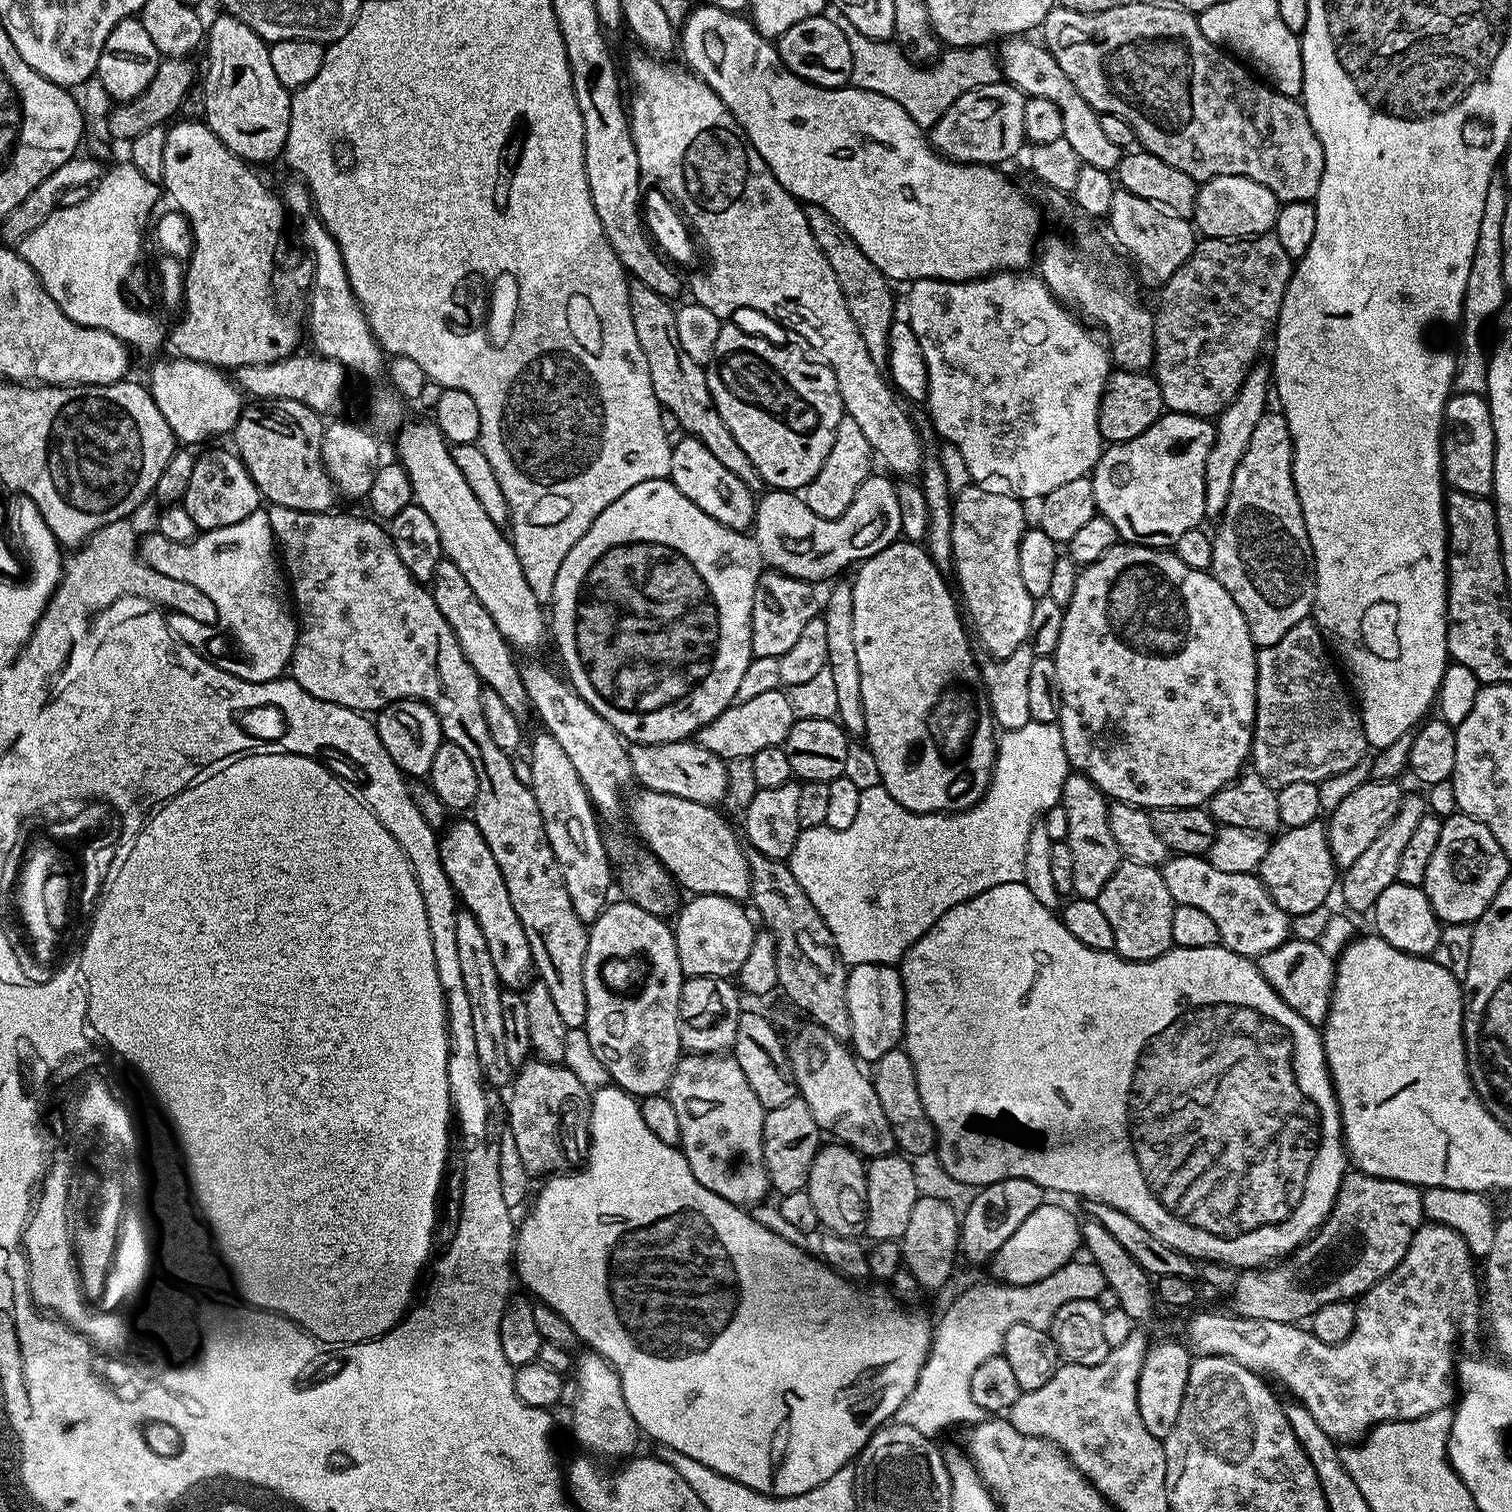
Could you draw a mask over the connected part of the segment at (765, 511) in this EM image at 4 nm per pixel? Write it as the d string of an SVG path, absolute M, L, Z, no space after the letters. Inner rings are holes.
M887 475L869 476L862 486L858 486L858 494L854 494L854 502L850 502L846 514L842 514L833 520L818 518L810 506L795 491L792 490L768 490L759 497L756 509L756 523L752 534L736 532L732 528L722 526L710 518L710 514L702 514L686 494L677 490L672 481L665 478L651 480L650 482L638 482L634 490L626 490L618 502L610 502L598 518L578 538L574 550L566 554L562 567L558 569L558 579L554 581L554 594L550 601L550 636L556 639L556 648L560 651L560 660L564 663L563 671L566 679L574 691L581 696L596 712L621 736L629 745L633 744L665 744L666 742L678 742L695 737L702 726L714 722L722 710L726 710L734 703L738 694L738 682L742 682L742 674L746 674L746 666L752 661L752 647L750 646L750 614L754 602L754 590L758 578L766 571L764 556L768 556L767 567L781 572L787 576L793 576L799 580L817 582L827 576L836 576L843 568L851 569L861 562L869 560L874 554L886 550L886 546L896 543L900 536L900 515L898 514L898 494L896 484L888 481Z

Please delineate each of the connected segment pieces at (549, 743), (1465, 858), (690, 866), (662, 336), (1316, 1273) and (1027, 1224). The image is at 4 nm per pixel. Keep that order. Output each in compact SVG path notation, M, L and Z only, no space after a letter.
M537 732L530 753L534 774L531 790L542 814L542 826L546 830L550 850L554 850L554 858L558 858L558 866L566 882L566 894L570 894L574 908L607 908L610 903L608 891L614 888L614 869L604 848L605 833L600 832L598 813L566 750L554 742L549 732Z
M1463 814L1447 817L1442 826L1442 838L1438 838L1438 846L1434 850L1434 855L1430 858L1430 866L1426 866L1426 878L1422 885L1426 898L1429 899L1430 906L1433 907L1433 914L1436 919L1444 924L1472 924L1479 920L1480 915L1487 910L1494 894L1506 882L1510 874L1510 861L1498 846L1498 838L1490 834L1490 830L1482 822Z
M649 788L636 790L632 796L635 835L649 852L659 858L685 893L697 896L714 894L744 902L750 896L746 850L740 846L738 832L736 837L735 830L716 811L711 804L690 802L690 798L674 798L674 794L658 794Z
M632 280L628 285L630 294L630 314L634 318L634 334L638 334L638 346L642 346L642 354L646 358L646 366L650 370L650 382L654 386L654 394L661 408L670 410L674 418L678 418L680 432L698 438L730 474L738 474L742 482L753 490L765 487L763 478L754 470L750 458L746 458L746 450L734 442L734 434L730 434L730 426L722 422L722 414L718 414L714 398L708 389L707 371L690 354L682 350L682 342L678 342L678 326L676 325L676 308L667 296L654 294L650 286L642 286L642 282Z
M1359 1170L1349 1171L1340 1184L1331 1214L1307 1242L1287 1258L1263 1269L1247 1269L1237 1277L1232 1291L1233 1309L1237 1315L1252 1320L1293 1324L1309 1319L1329 1302L1357 1299L1373 1288L1382 1277L1390 1274L1398 1262L1402 1262L1413 1234L1423 1223L1422 1192L1416 1185L1378 1178Z
M1044 1202L1010 1235L990 1259L993 1281L1014 1286L1026 1286L1054 1274L1063 1264L1068 1264L1081 1251L1079 1219L1075 1220L1064 1208Z

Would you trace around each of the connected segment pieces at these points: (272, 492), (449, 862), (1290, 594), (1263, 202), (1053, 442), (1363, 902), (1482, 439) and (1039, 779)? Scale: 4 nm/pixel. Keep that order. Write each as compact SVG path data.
M277 400L275 402L264 402L259 406L252 406L256 408L245 407L240 417L237 420L237 424L233 426L230 439L233 440L234 451L237 456L240 457L241 462L246 466L246 470L250 474L250 478L260 488L260 495L265 501L268 500L272 504L277 504L280 510L289 508L290 510L302 510L303 512L331 512L337 507L336 500L338 501L338 493L336 491L336 485L332 483L332 480L324 471L324 455L322 454L322 438L324 437L324 430L326 427L321 413L310 410L310 406L306 406L302 402L294 402L293 400Z
M475 819L454 820L443 829L438 843L446 878L450 878L459 903L478 918L488 949L530 950L530 938L526 938L526 930L522 930L522 918L518 918L514 911L502 870L498 870L498 862L494 862L494 854L490 854L490 846L486 846L482 830L478 830Z
M1269 410L1264 413L1262 422L1258 422L1254 435L1250 437L1250 446L1246 450L1246 454L1242 454L1242 462L1238 462L1238 470L1234 470L1234 482L1230 485L1230 498L1226 501L1226 510L1220 516L1215 528L1216 532L1211 533L1214 546L1214 558L1210 569L1212 575L1224 587L1226 594L1230 594L1230 598L1234 598L1238 610L1242 610L1252 635L1252 642L1257 649L1274 646L1278 642L1278 638L1282 638L1282 634L1286 634L1286 630L1290 630L1290 626L1298 626L1298 622L1309 619L1313 615L1316 602L1316 563L1310 546L1310 534L1306 534L1306 522L1302 518L1302 506L1298 502L1298 494L1292 477L1292 435L1283 411Z
M1215 176L1213 180L1203 181L1199 185L1194 227L1201 237L1219 240L1263 236L1273 231L1280 208L1280 201L1270 194L1270 190L1266 190L1266 186L1262 186L1262 182L1241 176Z
M1027 271L993 272L982 276L978 280L963 280L950 282L949 280L914 280L911 281L908 292L908 313L906 319L918 338L918 346L922 346L922 358L926 362L928 375L928 416L936 427L940 440L945 444L953 444L958 448L966 461L973 481L992 482L1001 480L1003 487L1011 495L1021 501L1039 501L1050 490L1058 490L1058 486L1066 482L1074 482L1074 478L1088 476L1096 463L1100 460L1102 441L1098 430L1098 406L1104 393L1110 371L1110 352L1103 343L1100 344L1083 328L1085 325L1065 305L1054 298L1054 294L1039 275L1027 276Z
M1412 794L1405 795L1404 801L1398 806L1398 814L1394 814L1390 826L1386 826L1386 830L1382 830L1382 834L1378 834L1378 838L1374 838L1374 842L1370 842L1370 847L1354 861L1354 866L1343 869L1342 883L1339 885L1338 892L1344 895L1345 902L1354 911L1366 911L1367 913L1372 910L1382 890L1396 882L1398 862L1402 859L1402 849L1408 845L1409 839L1414 835L1414 830L1418 826L1419 820L1423 818L1425 811L1426 805L1424 805L1422 797L1412 796Z
M1455 393L1444 407L1444 435L1441 439L1441 465L1445 483L1460 493L1489 497L1494 482L1496 439L1489 404L1484 396Z
M1031 720L1026 726L1018 730L1009 732L1001 731L996 742L996 764L992 767L992 780L988 784L988 789L984 792L984 797L964 812L911 812L906 810L884 789L883 784L870 786L870 790L860 790L858 798L858 814L854 818L854 823L846 826L846 830L834 830L827 826L818 828L805 828L794 842L794 850L786 861L788 869L798 878L798 886L806 890L806 898L814 902L814 910L822 914L826 926L832 935L832 941L836 944L836 952L845 965L854 964L890 964L899 965L904 955L942 918L944 912L948 912L954 906L965 904L967 900L972 900L978 894L990 890L994 886L1003 884L1019 884L1024 879L1024 867L1026 866L1026 844L1030 842L1030 830L1043 817L1045 812L1052 809L1055 804L1060 803L1062 786L1066 778L1070 775L1070 765L1066 758L1066 746L1062 746L1062 730L1059 723L1047 724Z

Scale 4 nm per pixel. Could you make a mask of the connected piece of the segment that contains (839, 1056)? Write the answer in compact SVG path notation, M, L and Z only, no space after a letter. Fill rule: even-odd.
M813 1024L800 1029L788 1046L791 1058L792 1073L795 1076L799 1097L814 1116L821 1131L830 1132L837 1141L847 1144L862 1156L872 1159L876 1156L891 1155L896 1149L894 1132L890 1122L883 1113L882 1104L878 1101L875 1083L862 1072L863 1068L856 1060L852 1050L841 1040L835 1039L825 1028Z

